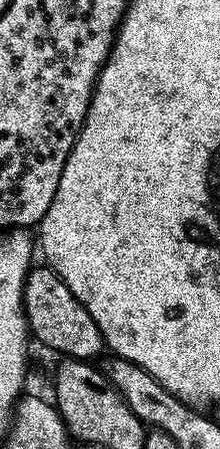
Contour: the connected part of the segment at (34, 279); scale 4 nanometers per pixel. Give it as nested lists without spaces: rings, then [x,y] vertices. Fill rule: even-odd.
[[[47,265],[33,266],[24,282],[24,315],[28,318],[29,332],[40,343],[45,343],[60,357],[70,359],[95,360],[95,355],[105,350],[106,344],[98,325],[94,325],[94,317],[70,293],[67,285],[60,280],[56,272]]]

